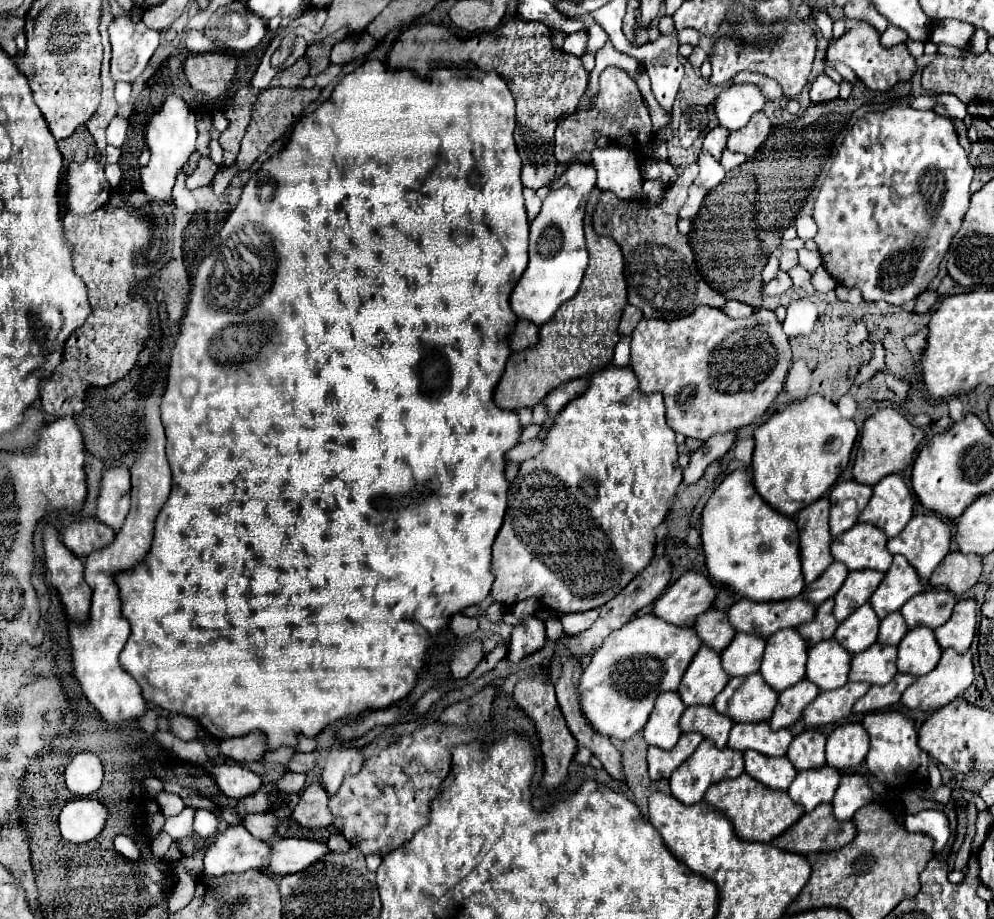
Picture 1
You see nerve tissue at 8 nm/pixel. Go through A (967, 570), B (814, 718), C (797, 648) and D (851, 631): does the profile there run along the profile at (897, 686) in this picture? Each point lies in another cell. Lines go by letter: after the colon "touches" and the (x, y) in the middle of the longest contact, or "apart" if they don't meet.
A: apart
B: touches (859, 698)
C: apart
D: apart

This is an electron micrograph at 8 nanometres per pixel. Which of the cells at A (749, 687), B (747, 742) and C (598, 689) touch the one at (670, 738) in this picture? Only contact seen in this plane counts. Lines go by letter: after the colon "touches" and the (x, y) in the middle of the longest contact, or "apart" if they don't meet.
A: apart
B: apart
C: touches (655, 705)

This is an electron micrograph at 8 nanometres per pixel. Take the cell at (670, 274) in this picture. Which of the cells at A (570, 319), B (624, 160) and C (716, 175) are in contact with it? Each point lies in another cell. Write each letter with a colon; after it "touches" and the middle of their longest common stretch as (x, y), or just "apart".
A: touches (616, 244)
B: touches (619, 196)
C: touches (698, 172)

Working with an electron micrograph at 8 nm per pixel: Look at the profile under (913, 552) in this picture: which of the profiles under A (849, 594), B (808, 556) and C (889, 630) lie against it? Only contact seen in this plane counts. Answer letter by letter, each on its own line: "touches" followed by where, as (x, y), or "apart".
A: apart
B: apart
C: apart

